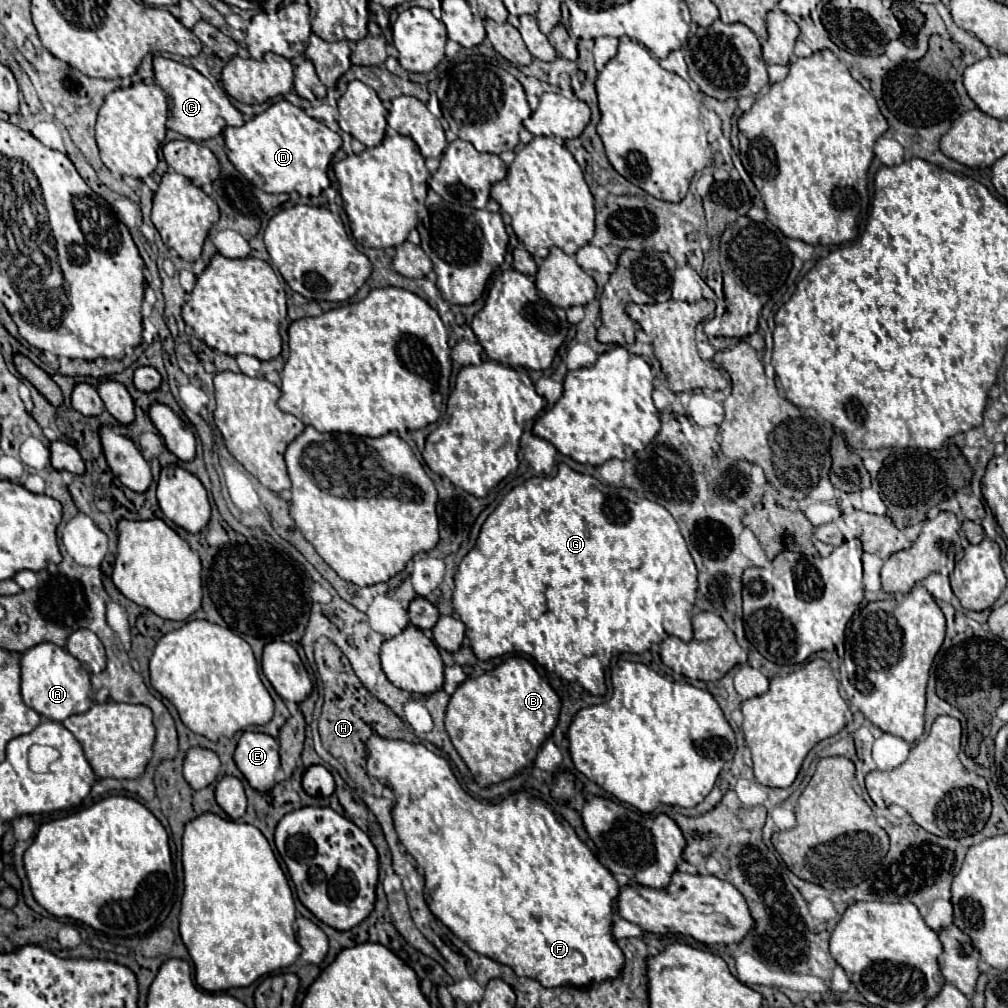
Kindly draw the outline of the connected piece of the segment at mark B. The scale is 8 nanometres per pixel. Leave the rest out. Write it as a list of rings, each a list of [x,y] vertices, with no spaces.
[[[516,655],[508,657],[498,667],[480,677],[468,677],[450,697],[444,723],[452,745],[468,765],[476,783],[480,787],[486,787],[492,783],[500,783],[502,779],[508,779],[520,769],[534,763],[538,749],[556,727],[558,711],[560,711],[560,699],[556,691],[538,675],[534,665],[526,657]]]

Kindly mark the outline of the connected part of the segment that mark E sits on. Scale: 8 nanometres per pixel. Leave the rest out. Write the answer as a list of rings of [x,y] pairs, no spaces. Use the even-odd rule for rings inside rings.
[[[244,731],[234,761],[250,787],[258,793],[268,793],[276,785],[276,771],[280,767],[278,743],[274,737],[254,731]]]

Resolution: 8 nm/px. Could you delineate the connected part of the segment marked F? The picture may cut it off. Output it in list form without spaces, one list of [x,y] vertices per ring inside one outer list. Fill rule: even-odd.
[[[372,735],[368,739],[368,743],[366,743],[366,753],[368,753],[368,761],[366,761],[368,775],[372,775],[372,777],[386,775],[388,787],[396,795],[394,809],[392,809],[394,829],[398,833],[400,843],[406,847],[406,853],[410,853],[416,859],[418,867],[424,873],[424,881],[426,881],[426,885],[424,885],[424,899],[426,899],[430,911],[456,937],[466,941],[468,947],[472,947],[476,953],[488,955],[490,959],[512,967],[518,977],[532,977],[532,979],[536,979],[544,987],[562,987],[562,985],[586,987],[586,985],[590,985],[594,981],[602,983],[606,979],[618,977],[618,973],[622,971],[622,965],[624,965],[624,955],[618,949],[618,945],[614,943],[614,937],[612,937],[610,929],[612,929],[612,905],[614,905],[618,893],[620,893],[620,887],[614,881],[612,873],[606,867],[602,867],[598,863],[598,859],[592,855],[592,851],[578,839],[576,831],[570,827],[570,823],[566,819],[556,815],[542,799],[524,791],[512,792],[504,801],[500,801],[496,805],[482,803],[482,801],[470,797],[460,787],[460,783],[458,783],[450,763],[444,757],[428,751],[422,743],[408,743],[408,741],[400,741],[400,739],[384,739],[380,735]]]

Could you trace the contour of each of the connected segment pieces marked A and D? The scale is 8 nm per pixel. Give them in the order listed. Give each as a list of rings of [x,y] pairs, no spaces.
[[[40,643],[22,653],[20,667],[22,667],[22,699],[38,715],[62,723],[66,717],[84,713],[92,707],[94,699],[90,687],[90,673],[80,665],[76,657],[68,655],[66,649],[56,647],[54,643]]]
[[[284,99],[276,101],[242,127],[226,127],[224,139],[228,159],[252,185],[266,193],[298,191],[300,195],[320,195],[328,189],[330,181],[326,171],[332,155],[342,145],[338,133]]]

